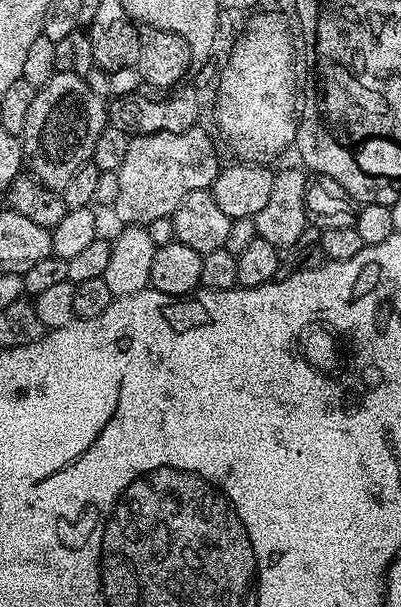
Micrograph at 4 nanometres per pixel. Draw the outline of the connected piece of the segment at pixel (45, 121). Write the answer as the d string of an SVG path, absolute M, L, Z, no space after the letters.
M73 71L55 73L43 87L35 90L32 105L28 108L28 118L24 121L24 129L20 136L22 157L29 174L33 175L38 182L43 183L49 191L61 193L64 185L72 181L76 169L91 162L97 138L106 126L108 126L108 107L103 96L92 93L85 78L74 74Z

